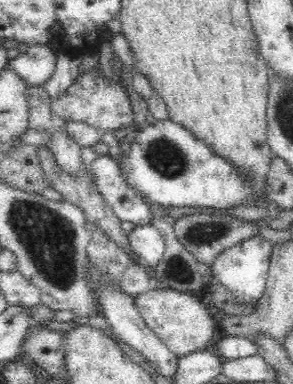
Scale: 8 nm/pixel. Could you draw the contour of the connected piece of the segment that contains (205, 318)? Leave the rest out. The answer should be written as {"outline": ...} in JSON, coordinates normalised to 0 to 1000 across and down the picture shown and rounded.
{"outline":[[[546,747],[468,766],[457,771],[457,786],[502,852],[529,865],[587,922],[618,932],[666,914],[727,906],[727,898],[713,898],[734,862],[727,815],[676,768]]]}

